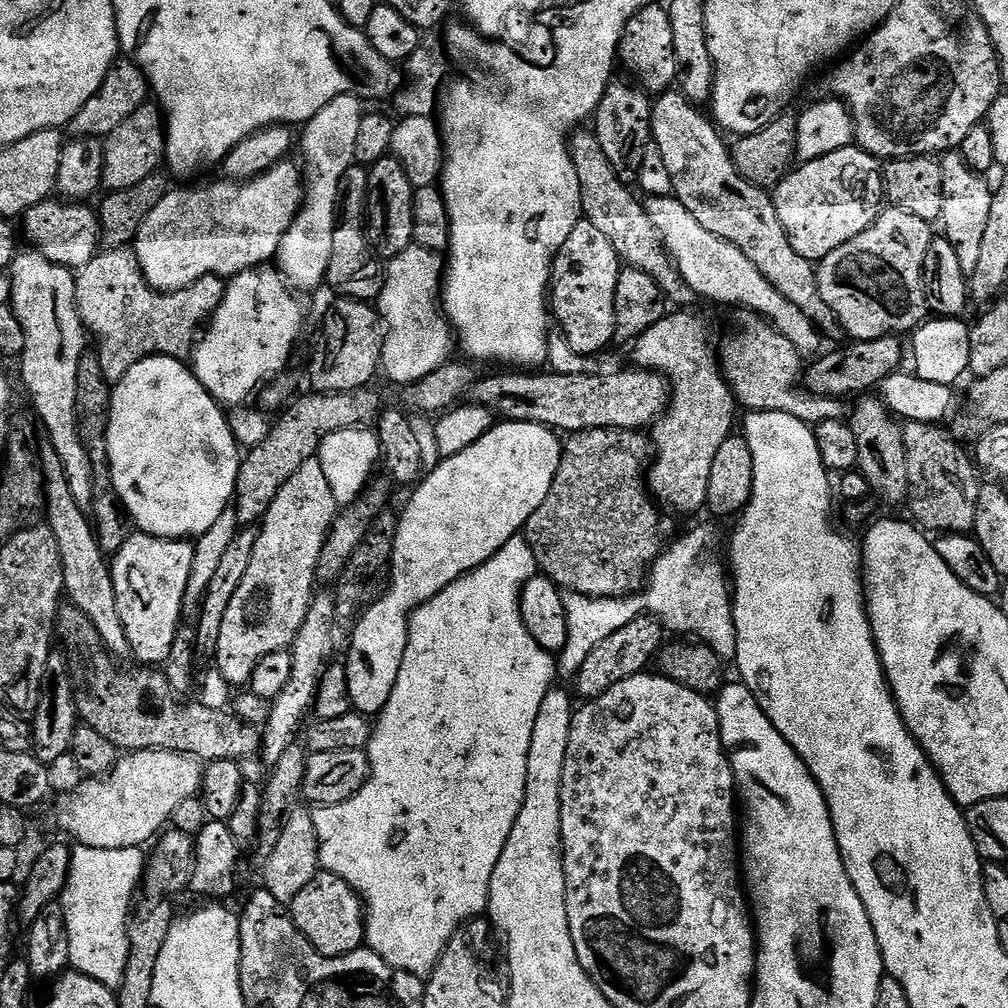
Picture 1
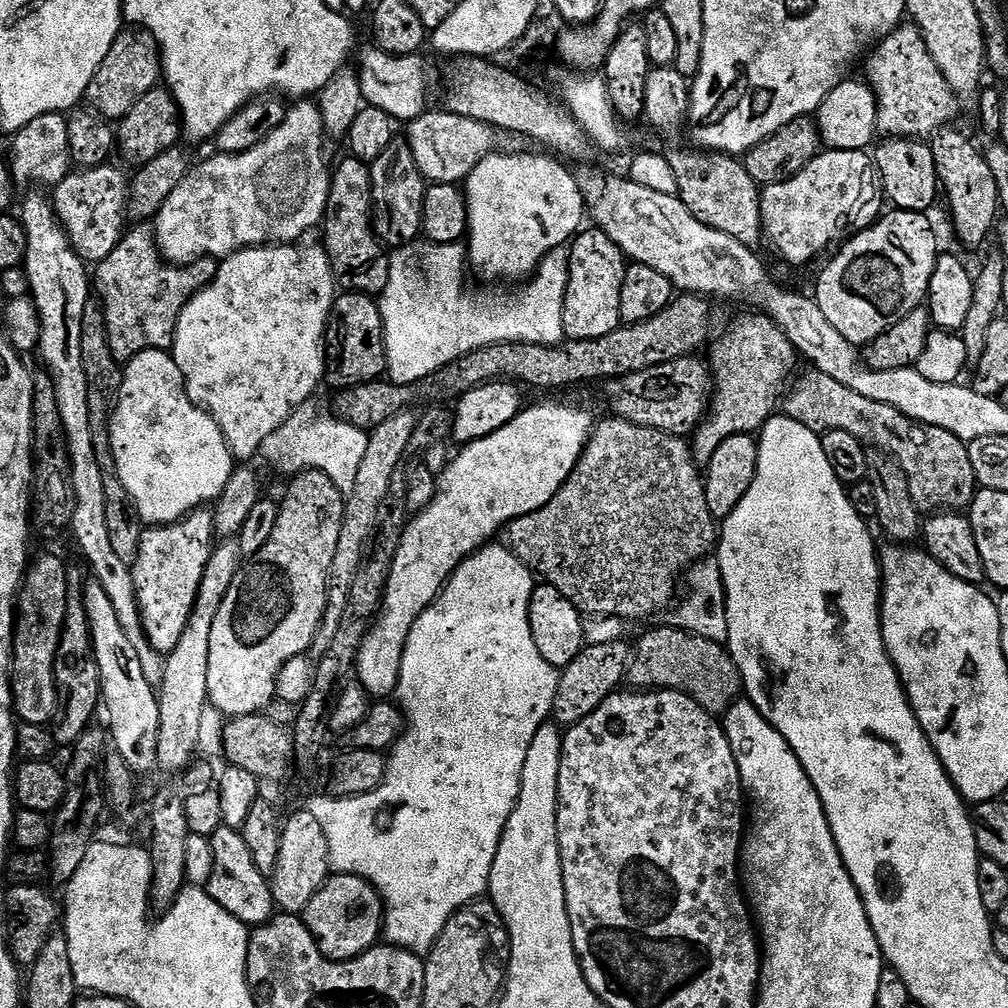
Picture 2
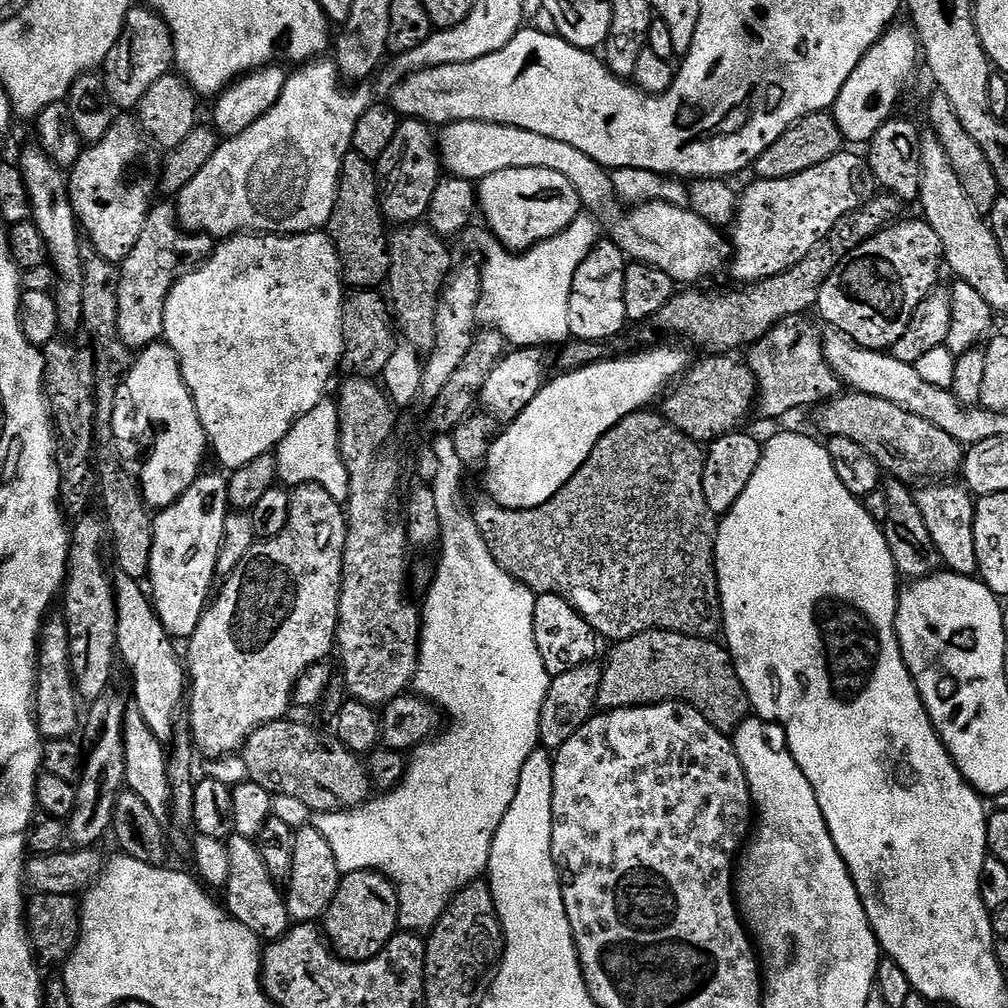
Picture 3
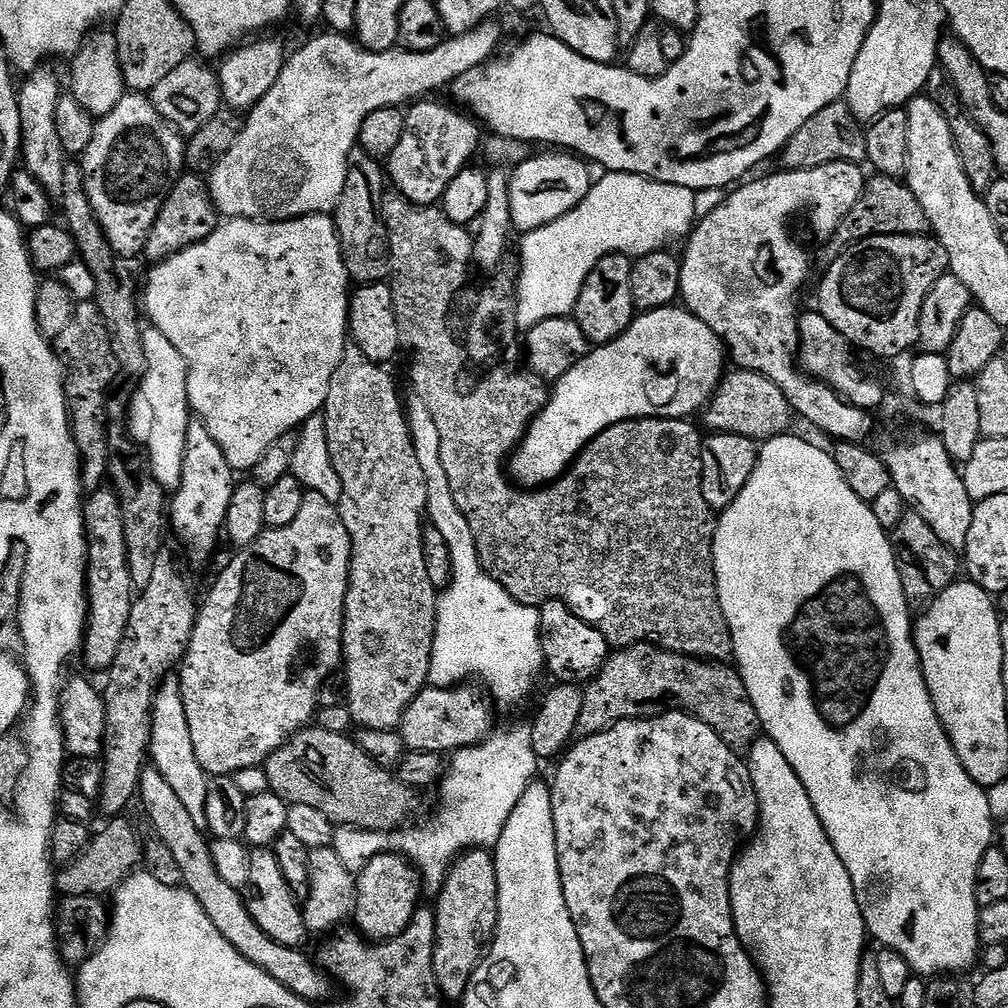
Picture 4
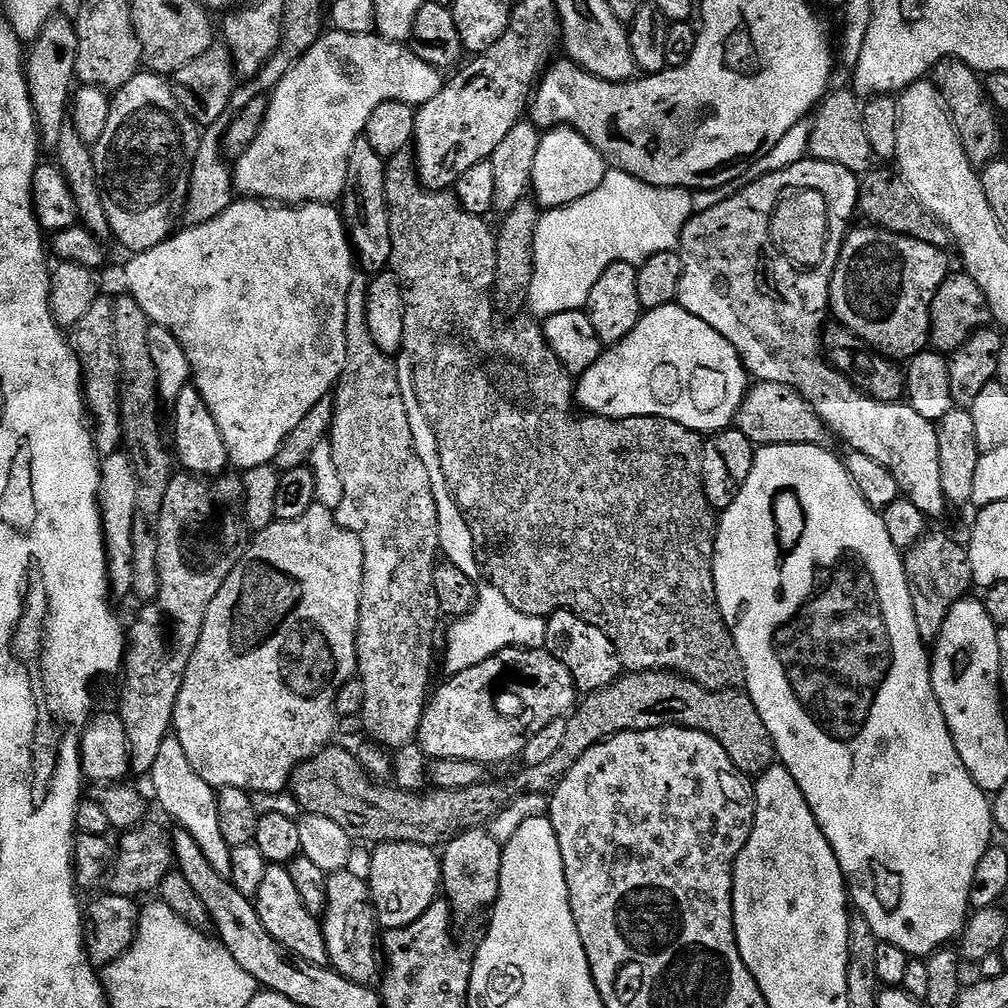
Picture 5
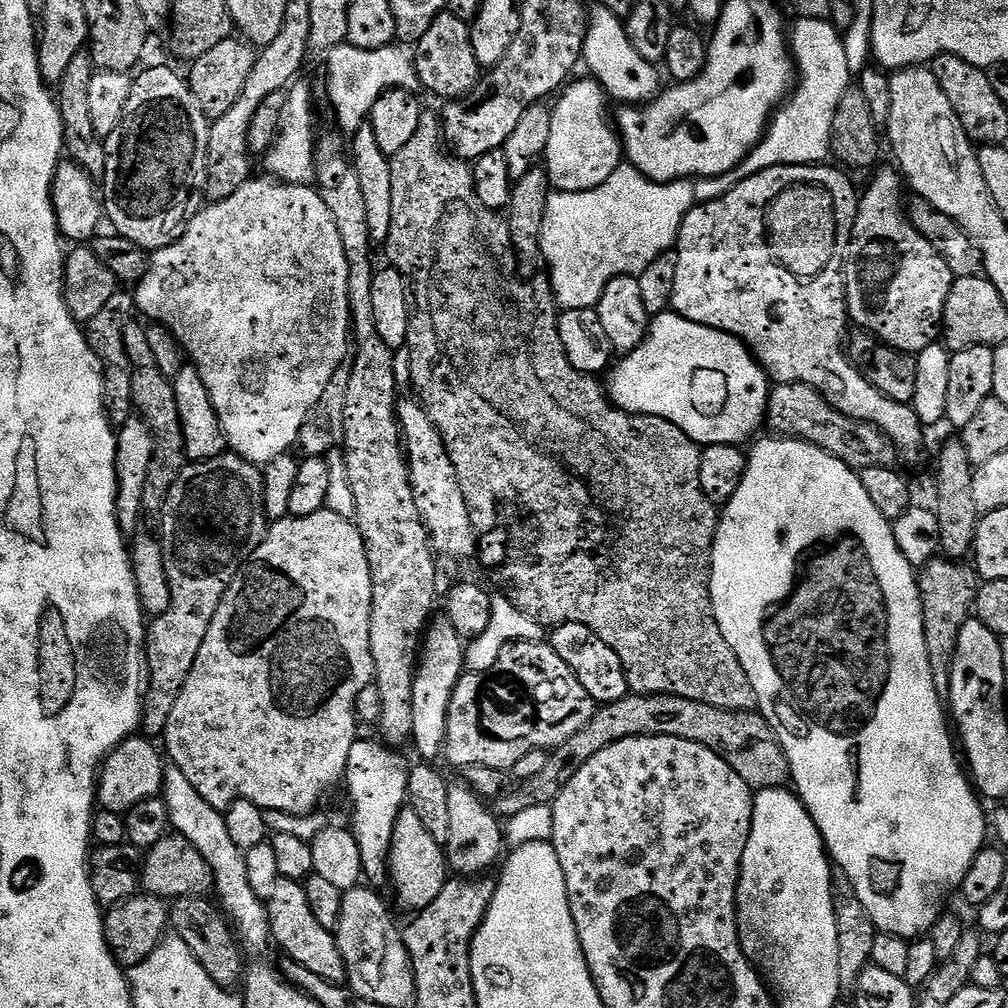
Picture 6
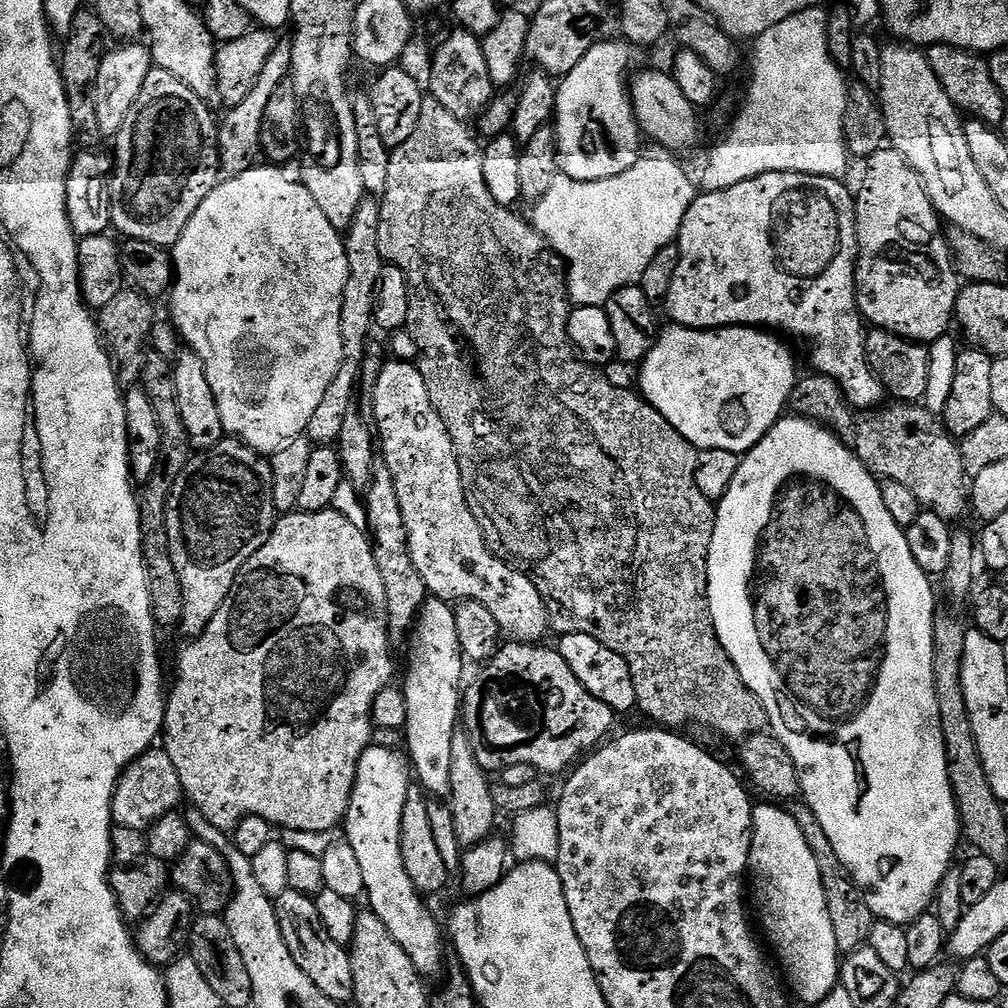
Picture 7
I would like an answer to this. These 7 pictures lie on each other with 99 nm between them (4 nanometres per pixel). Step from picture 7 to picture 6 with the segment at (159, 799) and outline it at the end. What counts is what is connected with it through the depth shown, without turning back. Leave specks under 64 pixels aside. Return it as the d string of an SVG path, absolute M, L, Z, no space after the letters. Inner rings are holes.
M133 734L104 758L96 782L96 802L103 811L127 814L142 801L157 799L163 793L166 760L161 749L151 743L155 744L143 735Z

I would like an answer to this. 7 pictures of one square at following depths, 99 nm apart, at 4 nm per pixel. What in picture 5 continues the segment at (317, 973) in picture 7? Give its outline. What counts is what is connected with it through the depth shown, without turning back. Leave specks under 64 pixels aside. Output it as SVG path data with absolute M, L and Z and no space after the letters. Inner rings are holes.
M268 865L266 874L262 877L262 886L258 886L254 903L258 918L262 918L262 926L266 926L266 934L270 934L270 938L278 938L278 942L282 942L286 950L290 950L306 962L328 964L324 925L317 916L310 914L310 910L306 910L306 905L302 903L302 897L298 895L285 865Z

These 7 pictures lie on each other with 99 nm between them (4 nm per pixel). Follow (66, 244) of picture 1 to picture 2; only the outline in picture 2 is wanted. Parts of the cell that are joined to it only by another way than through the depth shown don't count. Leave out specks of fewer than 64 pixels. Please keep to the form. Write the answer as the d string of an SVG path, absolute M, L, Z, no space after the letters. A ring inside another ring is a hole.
M111 163L97 168L73 170L61 184L51 189L52 208L72 244L85 265L101 264L118 246L126 231L126 201L130 185L129 173L112 168Z

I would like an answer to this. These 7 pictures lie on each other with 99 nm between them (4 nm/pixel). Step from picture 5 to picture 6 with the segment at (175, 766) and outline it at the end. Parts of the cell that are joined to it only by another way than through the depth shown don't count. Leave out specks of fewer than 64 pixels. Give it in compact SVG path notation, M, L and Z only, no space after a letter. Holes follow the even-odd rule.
M174 766L164 769L162 799L175 835L187 838L194 846L194 850L198 850L198 854L202 854L202 858L206 858L206 866L210 866L212 871L215 895L218 894L224 899L223 911L229 921L234 922L234 931L243 951L249 957L251 957L250 955L262 955L267 950L268 944L270 948L272 940L268 910L265 901L260 900L258 894L254 894L254 890L250 890L250 880L246 875L245 853L238 850L238 846L234 846L229 832L226 831L223 811L210 806L210 802L206 802L206 798L202 798L202 794L198 794L198 790L192 785L190 778L186 778L186 774L182 774L182 770L178 770Z

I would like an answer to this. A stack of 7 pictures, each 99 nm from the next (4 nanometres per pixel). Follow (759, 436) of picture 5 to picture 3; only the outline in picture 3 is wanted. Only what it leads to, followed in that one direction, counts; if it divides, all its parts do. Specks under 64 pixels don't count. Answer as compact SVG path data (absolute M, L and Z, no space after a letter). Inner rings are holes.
M705 355L701 364L693 363L686 375L663 397L662 415L679 432L686 434L701 446L726 434L737 431L740 424L757 403L756 379L747 363L736 361L735 355Z

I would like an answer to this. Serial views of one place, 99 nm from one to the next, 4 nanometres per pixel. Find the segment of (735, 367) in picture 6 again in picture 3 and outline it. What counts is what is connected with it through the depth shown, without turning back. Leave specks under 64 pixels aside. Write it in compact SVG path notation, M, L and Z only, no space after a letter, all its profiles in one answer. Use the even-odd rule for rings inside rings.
M648 348L645 352L636 352L633 356L613 355L606 360L600 360L597 364L591 364L585 368L579 368L567 374L557 375L557 380L549 379L539 394L514 418L511 424L503 429L504 433L497 435L488 446L488 455L482 461L484 468L484 488L489 492L491 499L498 506L510 510L522 510L523 508L537 508L566 482L590 458L594 446L607 434L622 418L630 414L647 409L661 399L687 373L690 367L690 359L680 348Z

